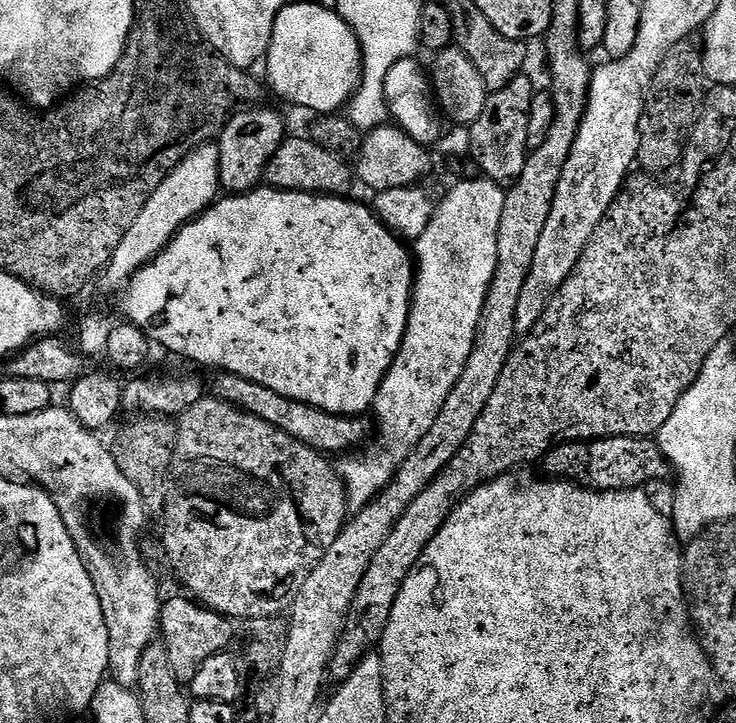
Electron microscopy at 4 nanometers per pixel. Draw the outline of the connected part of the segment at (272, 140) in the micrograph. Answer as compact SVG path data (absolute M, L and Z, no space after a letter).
M256 106L251 110L237 111L221 130L220 146L220 187L225 193L250 192L264 179L264 171L286 139L284 120L272 108Z

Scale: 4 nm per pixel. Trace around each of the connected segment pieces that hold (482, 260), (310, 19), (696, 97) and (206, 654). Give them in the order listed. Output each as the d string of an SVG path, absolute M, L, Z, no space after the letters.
M487 178L479 179L460 180L445 194L444 201L435 205L430 226L426 226L419 241L420 256L418 252L419 263L414 268L412 309L408 315L406 334L390 370L380 383L374 405L376 424L380 427L380 444L339 457L338 471L348 492L349 509L362 509L383 492L392 480L392 475L400 469L400 464L412 453L412 448L418 446L422 434L426 434L430 426L434 426L434 418L438 418L442 402L450 398L450 390L454 390L458 378L462 378L462 370L466 370L470 350L474 350L482 306L486 302L486 294L498 266L498 222L502 222L502 206L506 195L501 185Z
M294 2L281 10L274 22L274 34L270 38L266 57L267 64L266 84L271 91L273 88L282 99L289 100L300 108L309 108L312 114L332 114L343 109L351 101L352 93L360 85L362 53L358 38L339 12L323 8L319 2L312 4Z
M691 43L675 44L668 51L658 74L648 87L644 99L644 113L640 119L640 141L636 159L639 167L648 174L664 174L677 167L684 159L684 149L692 139L692 132L704 109L706 95L706 77L704 75L704 57L691 48Z
M189 597L165 599L160 609L159 631L167 648L167 658L174 676L181 684L192 681L202 662L225 651L232 640L233 624L219 612L196 603Z

